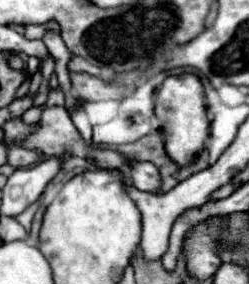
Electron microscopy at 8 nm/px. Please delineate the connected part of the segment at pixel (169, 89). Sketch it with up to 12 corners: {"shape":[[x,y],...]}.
{"shape":[[195,74],[167,76],[155,114],[167,156],[189,166],[209,136]]}

